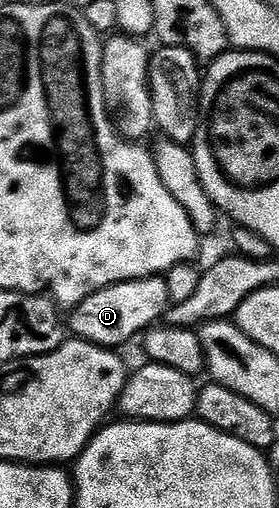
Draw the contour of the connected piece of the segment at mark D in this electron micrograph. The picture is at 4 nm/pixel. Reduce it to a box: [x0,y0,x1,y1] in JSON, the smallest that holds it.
[67,275,171,349]

